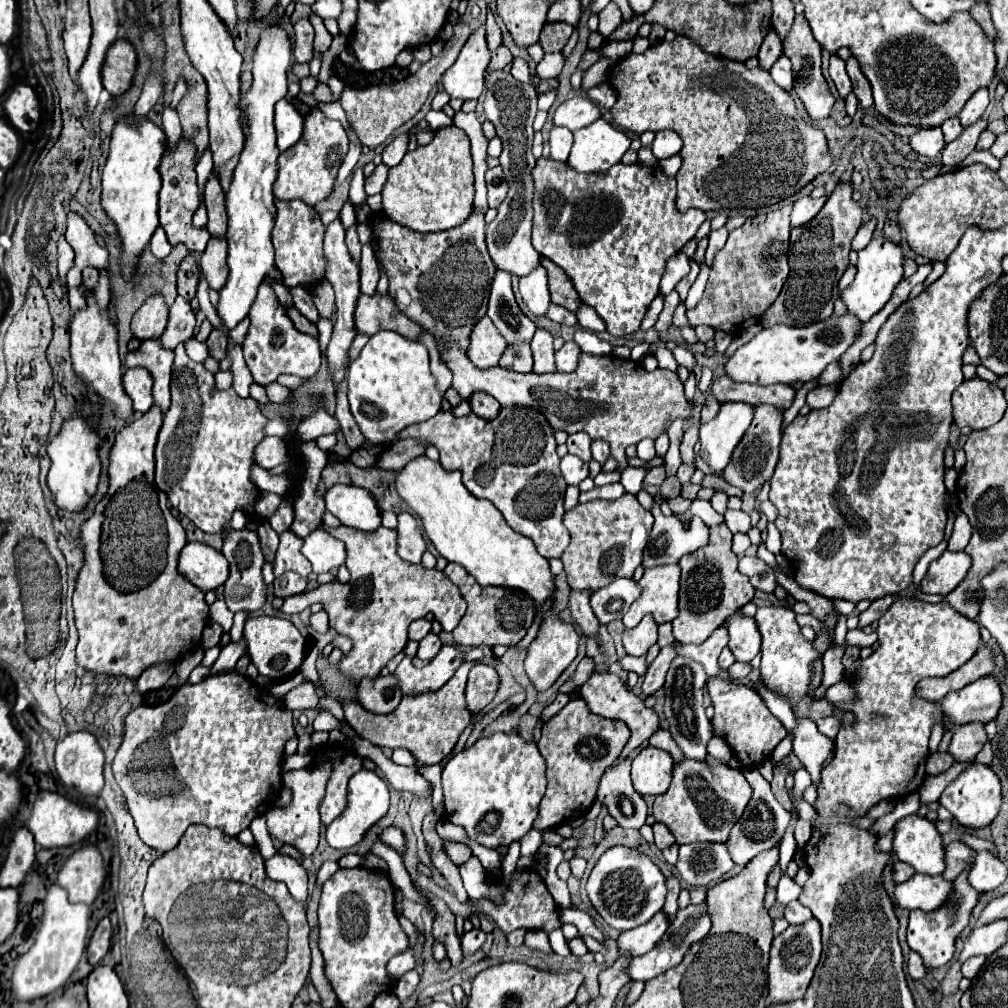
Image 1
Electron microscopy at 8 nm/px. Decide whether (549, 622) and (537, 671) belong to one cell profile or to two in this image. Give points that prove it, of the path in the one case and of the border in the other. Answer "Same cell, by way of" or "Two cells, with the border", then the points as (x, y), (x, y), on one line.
Same cell, by way of (539, 647)

